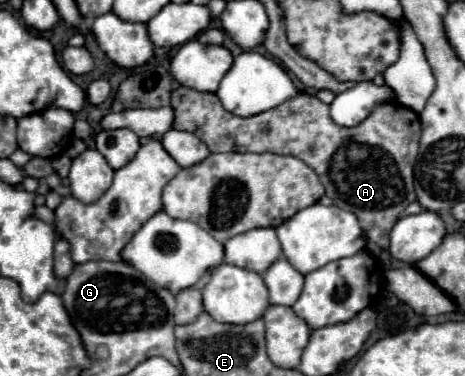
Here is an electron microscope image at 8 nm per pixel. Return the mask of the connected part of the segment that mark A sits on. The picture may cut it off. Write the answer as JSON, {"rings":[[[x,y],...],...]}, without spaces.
{"rings":[[[180,86],[172,92],[172,106],[176,112],[174,128],[196,134],[212,152],[272,152],[290,154],[306,162],[318,174],[334,206],[356,214],[368,240],[380,248],[388,248],[390,230],[404,208],[416,200],[412,168],[422,128],[418,114],[398,102],[378,106],[354,128],[334,124],[328,106],[310,94],[300,94],[268,112],[240,118],[224,110],[216,94]]]}

